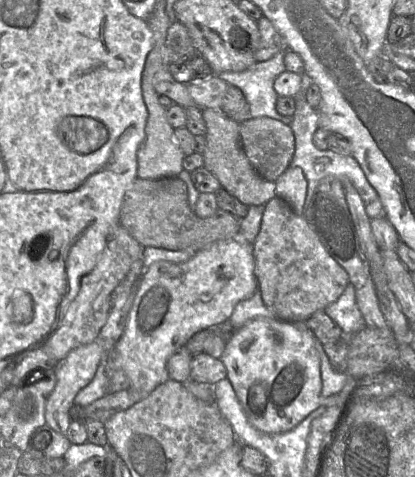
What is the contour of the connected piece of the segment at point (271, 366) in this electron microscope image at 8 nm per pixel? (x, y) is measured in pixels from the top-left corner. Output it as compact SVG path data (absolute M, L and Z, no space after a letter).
M258 317L236 330L227 343L220 359L227 369L227 379L231 382L249 423L257 430L266 434L288 432L320 406L321 362L315 338L310 328L299 330L292 322Z

